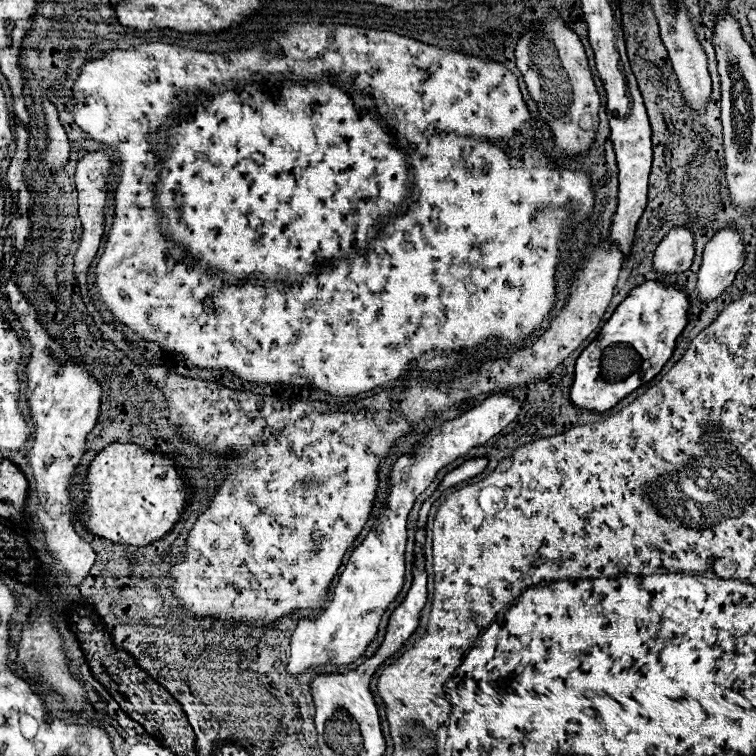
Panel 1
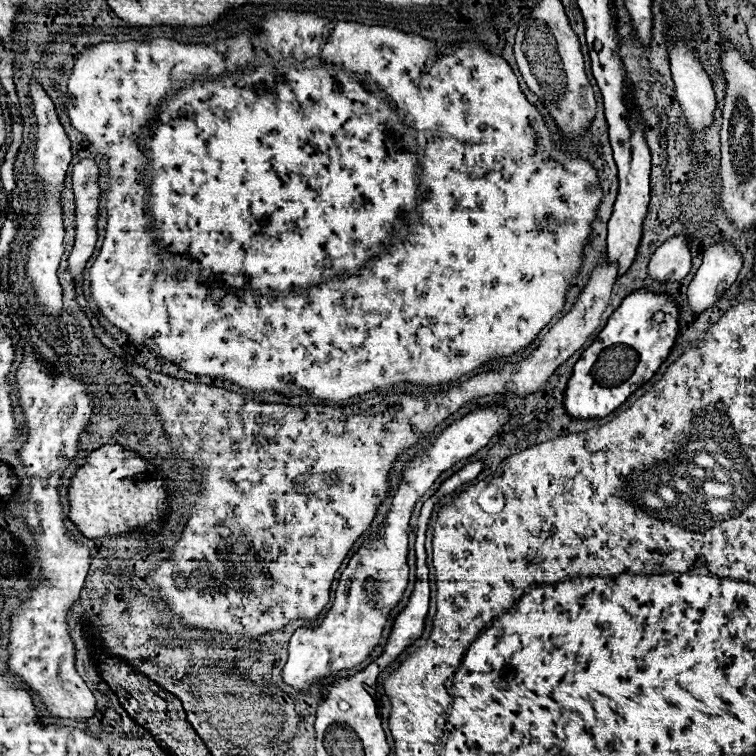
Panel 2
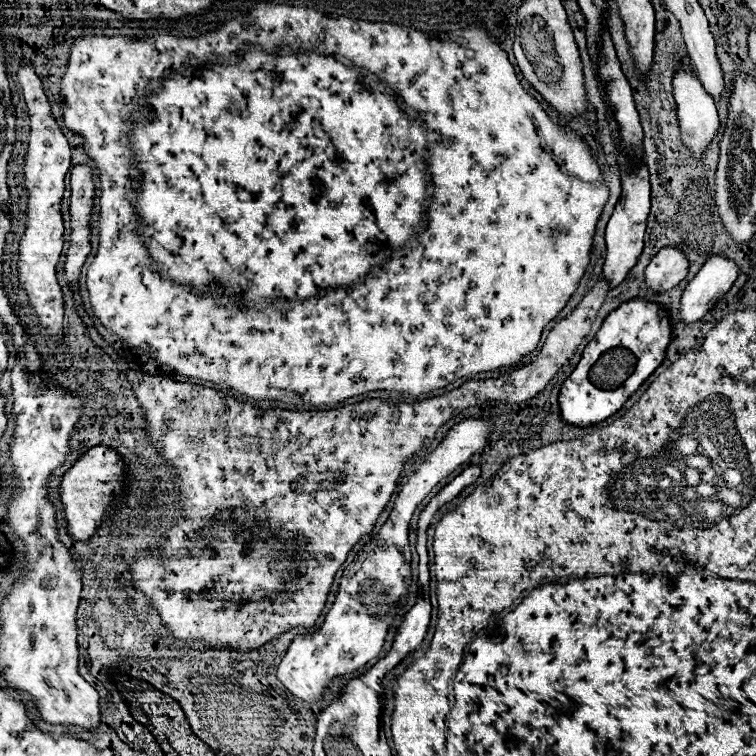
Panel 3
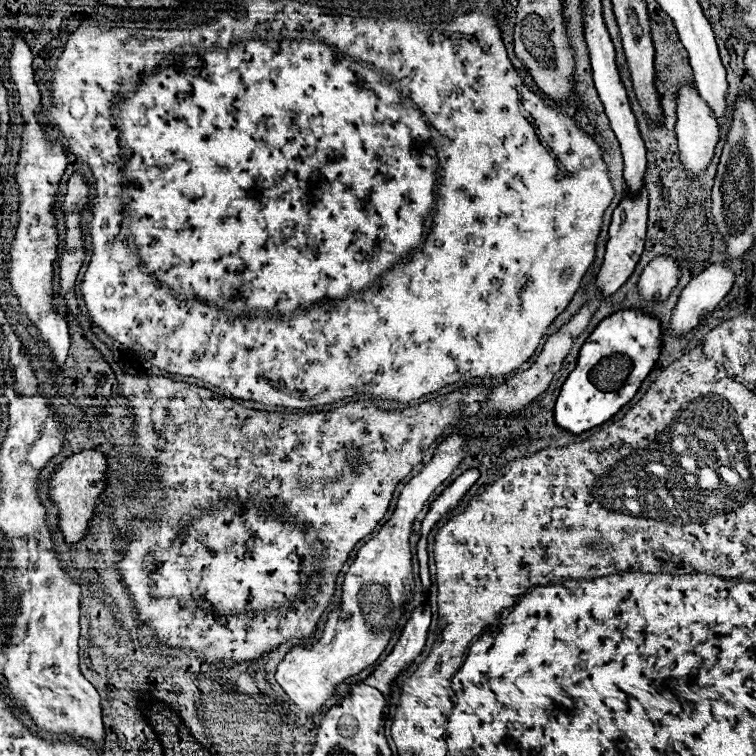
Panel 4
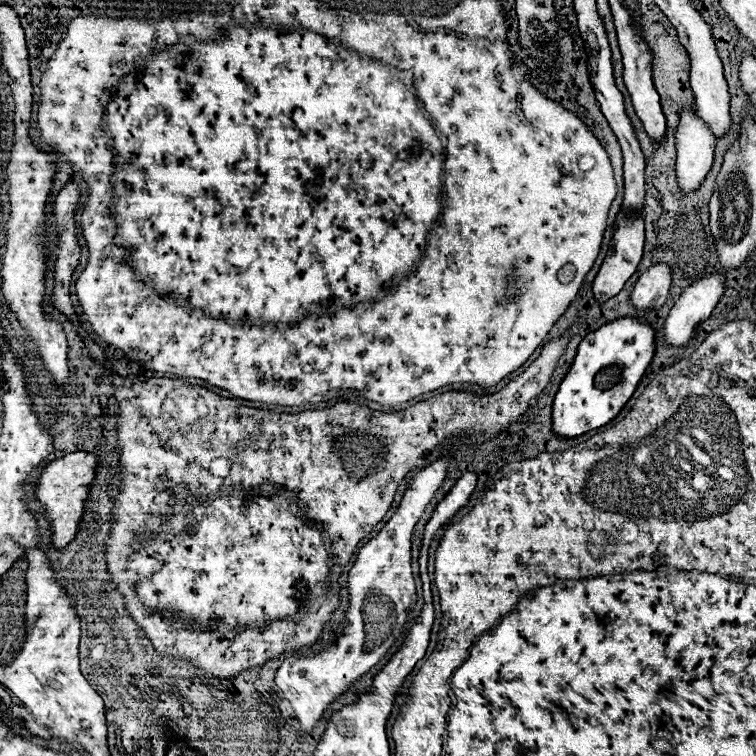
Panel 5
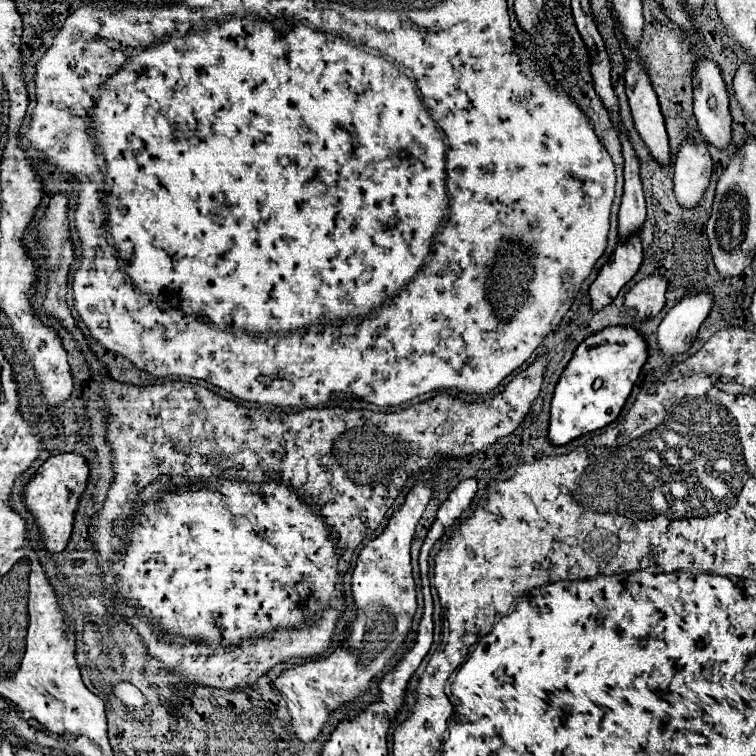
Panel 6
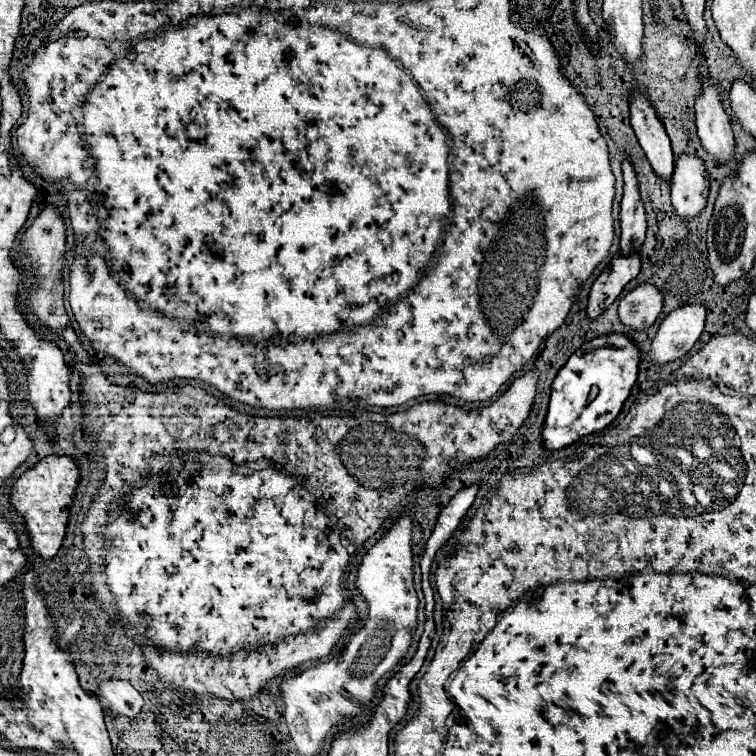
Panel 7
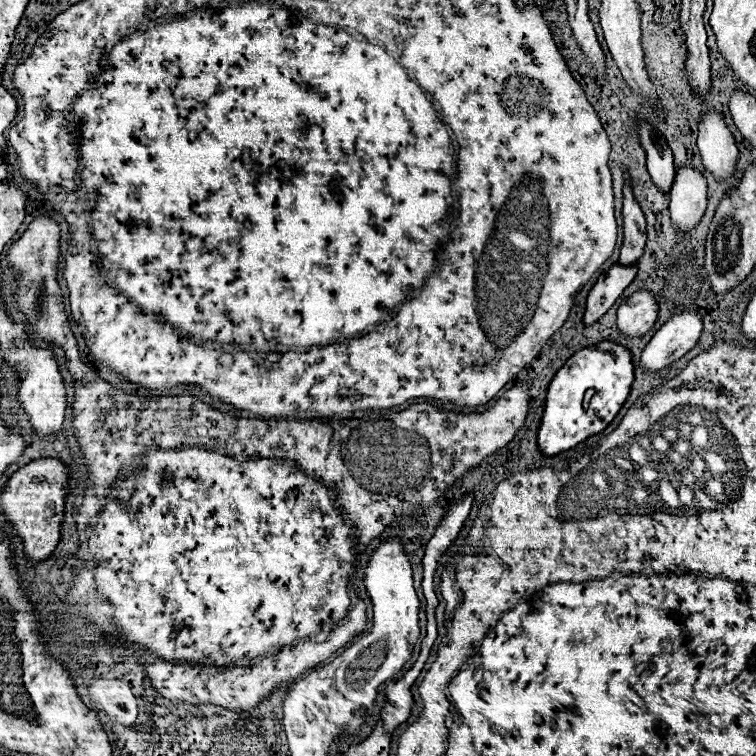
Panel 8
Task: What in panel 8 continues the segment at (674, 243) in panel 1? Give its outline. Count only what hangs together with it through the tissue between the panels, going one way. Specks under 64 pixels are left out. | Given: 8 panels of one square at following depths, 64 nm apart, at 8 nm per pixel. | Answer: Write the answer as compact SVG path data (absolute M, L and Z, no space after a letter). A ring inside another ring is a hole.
M648 290L634 292L618 308L618 328L626 336L646 334L654 326L656 318L658 318L658 302L654 294Z

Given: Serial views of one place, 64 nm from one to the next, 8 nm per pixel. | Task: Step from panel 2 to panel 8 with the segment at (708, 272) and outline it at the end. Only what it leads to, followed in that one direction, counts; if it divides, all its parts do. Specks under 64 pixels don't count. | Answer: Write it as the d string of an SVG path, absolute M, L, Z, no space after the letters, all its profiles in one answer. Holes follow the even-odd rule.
M684 310L674 314L668 322L656 330L648 346L640 356L640 364L646 370L662 370L668 364L682 358L698 344L702 332L702 314L696 310Z

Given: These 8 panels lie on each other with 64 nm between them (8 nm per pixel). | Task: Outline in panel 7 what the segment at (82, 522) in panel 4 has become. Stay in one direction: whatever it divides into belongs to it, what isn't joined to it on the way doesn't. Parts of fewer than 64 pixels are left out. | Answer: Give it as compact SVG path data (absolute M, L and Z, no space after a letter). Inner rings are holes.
M46 456L32 470L24 472L12 486L12 506L26 522L32 548L42 556L56 556L68 528L68 512L80 484L80 466L72 456Z

